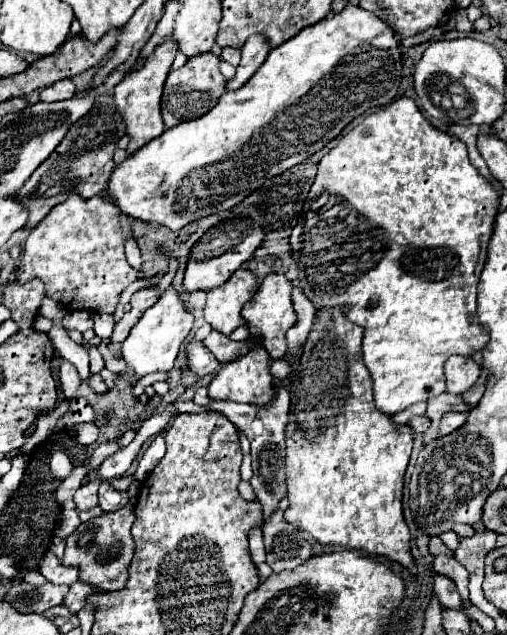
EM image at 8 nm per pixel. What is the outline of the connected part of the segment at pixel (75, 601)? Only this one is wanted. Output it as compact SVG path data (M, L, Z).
M76 581L76 583L70 585L70 591L68 591L68 595L64 597L62 605L68 607L68 611L70 611L72 615L76 615L76 613L86 605L86 597L88 597L92 591L96 591L96 589L94 589L94 587L88 587L86 583Z

